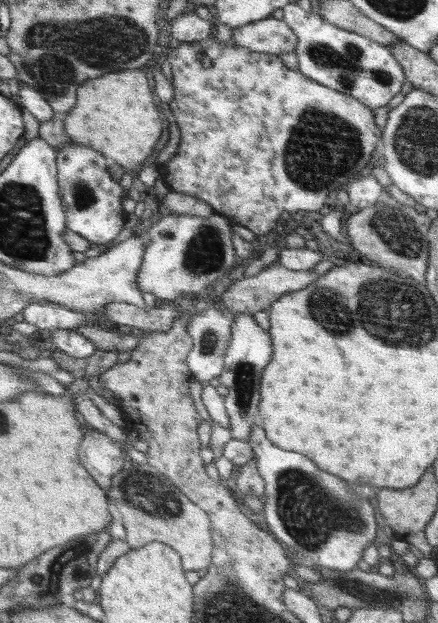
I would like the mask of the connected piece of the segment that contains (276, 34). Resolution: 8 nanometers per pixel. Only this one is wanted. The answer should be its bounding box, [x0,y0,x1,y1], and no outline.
[233,16,298,54]

